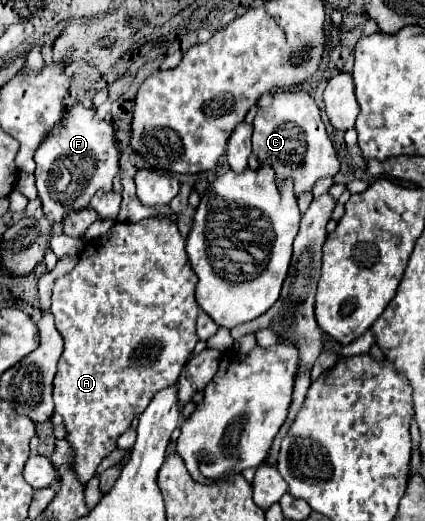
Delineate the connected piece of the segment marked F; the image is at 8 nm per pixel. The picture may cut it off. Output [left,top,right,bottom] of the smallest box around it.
[34,102,120,224]

